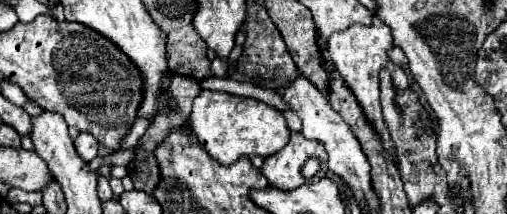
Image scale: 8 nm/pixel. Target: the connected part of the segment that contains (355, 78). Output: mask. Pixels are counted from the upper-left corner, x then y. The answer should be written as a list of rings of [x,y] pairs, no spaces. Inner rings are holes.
[[[373,16],[373,22],[369,26],[363,24],[351,24],[347,30],[343,32],[335,32],[331,34],[331,38],[327,40],[327,52],[335,64],[335,68],[341,72],[343,80],[347,82],[347,86],[353,90],[355,98],[359,100],[359,104],[363,106],[363,112],[367,114],[367,118],[371,120],[371,124],[375,126],[377,134],[381,136],[383,148],[387,148],[391,152],[391,156],[395,156],[395,146],[391,142],[391,136],[387,134],[387,126],[383,122],[383,114],[381,114],[381,104],[379,104],[379,70],[383,66],[389,68],[391,78],[395,88],[407,88],[407,74],[401,66],[393,64],[391,58],[387,56],[387,50],[393,48],[393,38],[391,38],[391,30],[377,18]]]

